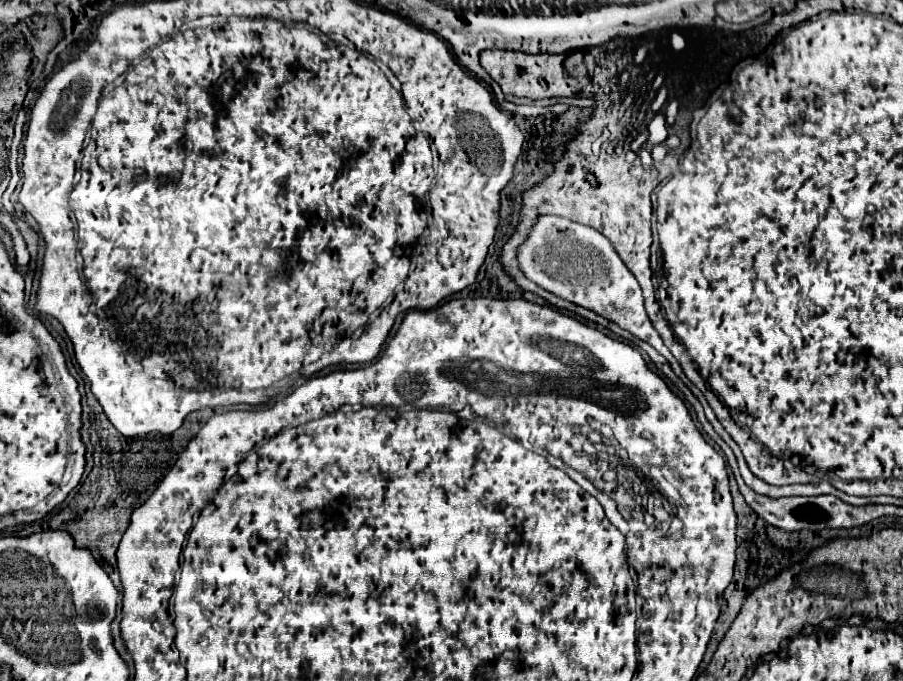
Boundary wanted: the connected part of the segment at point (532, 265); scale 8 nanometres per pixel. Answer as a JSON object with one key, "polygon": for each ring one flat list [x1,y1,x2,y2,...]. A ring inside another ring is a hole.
{"polygon":[[539,215,537,223,529,229,525,241,517,249,517,261,519,261,521,273,529,281,537,283,539,287,571,303,577,303,585,309,599,313,601,317,617,323,621,329,627,329,641,341,655,347,669,361,677,377,681,377,683,381,687,379,681,365,671,355,671,351,663,345,659,333,653,329,647,317,637,279,619,259,613,245,599,231,563,217],[579,281,589,281,589,283,579,283]]}

